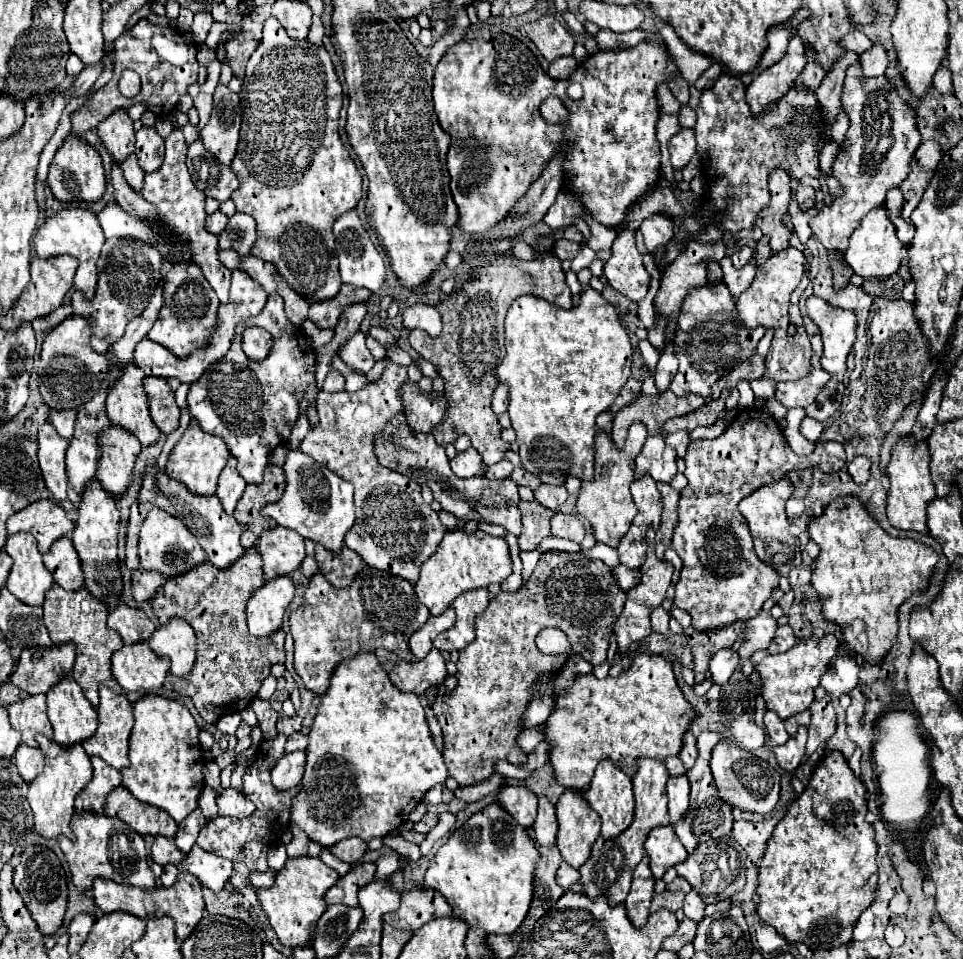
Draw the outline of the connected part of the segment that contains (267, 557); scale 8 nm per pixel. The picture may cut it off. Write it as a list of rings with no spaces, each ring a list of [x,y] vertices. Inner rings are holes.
[[[276,525],[266,529],[260,537],[258,551],[264,561],[264,577],[274,579],[278,575],[290,575],[300,567],[304,553],[304,537],[294,533],[294,529],[286,529]]]

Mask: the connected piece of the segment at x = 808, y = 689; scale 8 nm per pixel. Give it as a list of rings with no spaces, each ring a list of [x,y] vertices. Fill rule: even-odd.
[[[824,635],[820,639],[800,639],[792,649],[778,655],[768,655],[762,663],[754,665],[762,679],[762,697],[766,709],[776,711],[782,719],[806,711],[814,701],[814,689],[818,687],[822,673],[828,669],[836,655],[836,647],[838,639],[834,635]]]

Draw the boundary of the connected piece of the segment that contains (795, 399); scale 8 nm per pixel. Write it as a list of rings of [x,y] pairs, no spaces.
[[[812,369],[804,379],[776,383],[776,399],[786,407],[808,407],[816,401],[818,393],[828,383],[830,373],[824,369]]]

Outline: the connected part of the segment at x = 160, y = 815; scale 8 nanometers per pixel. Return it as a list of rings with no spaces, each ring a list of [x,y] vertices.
[[[118,785],[110,797],[106,797],[106,815],[118,817],[128,823],[140,835],[176,835],[176,821],[164,811],[154,805],[146,805],[138,801],[126,787]]]

